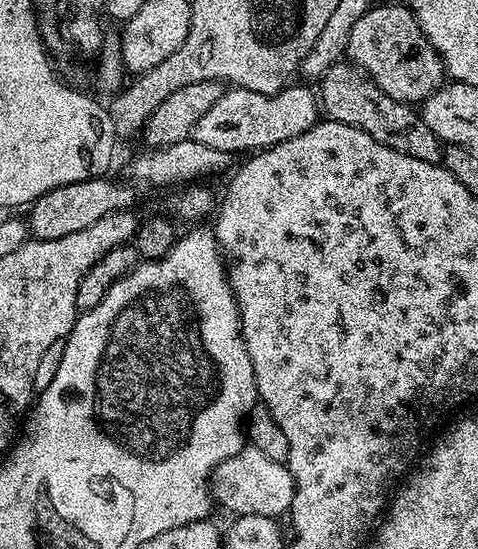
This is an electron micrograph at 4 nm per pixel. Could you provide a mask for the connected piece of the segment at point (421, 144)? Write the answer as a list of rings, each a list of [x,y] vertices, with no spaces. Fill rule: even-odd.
[[[340,60],[325,72],[317,82],[317,98],[321,110],[332,122],[349,124],[361,128],[361,132],[369,132],[373,140],[393,148],[397,152],[405,152],[405,156],[413,156],[413,160],[439,162],[441,158],[441,143],[438,136],[425,124],[422,113],[412,108],[406,102],[393,100],[368,78],[358,66],[347,60]]]

